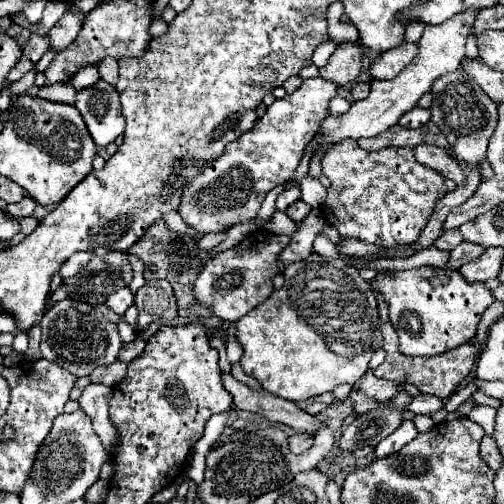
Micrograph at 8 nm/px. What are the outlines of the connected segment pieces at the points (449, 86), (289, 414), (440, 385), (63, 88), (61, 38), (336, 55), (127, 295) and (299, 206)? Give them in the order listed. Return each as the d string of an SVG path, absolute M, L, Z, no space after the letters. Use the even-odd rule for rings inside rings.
M457 68L455 72L449 72L449 74L441 76L441 78L437 78L435 84L433 84L431 94L433 94L431 120L435 124L439 124L439 128L445 134L447 142L451 144L455 156L465 162L465 164L461 164L461 168L463 168L463 172L467 176L467 182L465 182L465 186L459 186L455 192L445 194L437 202L435 212L431 214L427 226L423 228L421 236L411 246L415 252L433 246L433 242L443 234L443 222L445 222L449 210L455 208L455 206L459 206L459 204L463 204L469 196L475 194L475 188L481 184L477 164L485 160L485 156L487 156L487 144L489 144L489 138L493 136L495 124L497 124L497 104L493 104L493 100L487 100L487 94L481 90L481 86L475 80L471 80L463 72L463 68Z
M223 374L223 386L233 396L231 410L247 410L265 416L271 422L287 424L299 432L317 432L319 420L311 414L305 414L295 406L295 402L283 400L279 396L273 396L265 390L253 390L243 382L237 382L231 374Z
M381 322L379 328L381 328L381 334L383 334L383 350L387 352L387 358L379 368L373 370L373 374L377 378L383 378L383 380L393 380L393 382L399 382L399 384L413 384L415 388L419 388L419 392L439 396L441 400L447 400L461 386L461 382L465 382L469 378L469 374L473 370L473 364L477 360L477 348L473 348L471 344L463 344L463 346L453 348L453 350L441 354L441 356L435 356L435 358L403 356L397 350L397 336L395 336L393 326L389 322Z
M51 84L51 86L43 86L37 94L43 100L51 100L51 102L61 102L61 104L73 104L75 100L75 88L71 88L71 84Z
M65 12L63 18L49 30L49 48L53 52L67 48L75 40L77 32L81 30L83 18L85 18L83 12L79 12L79 16L71 16L69 12Z
M343 44L343 48L333 52L329 62L319 70L319 76L341 88L359 76L361 58L363 48L359 44Z
M125 286L125 288L119 288L119 292L111 294L105 304L107 304L107 308L109 308L111 312L115 312L115 314L121 316L121 314L131 306L131 302L133 302L133 294L131 294L131 290Z
M297 200L293 206L289 206L287 210L285 210L285 214L293 220L293 222L301 222L307 214L309 214L309 210L311 210L311 206L307 204L307 202L303 202L303 200Z

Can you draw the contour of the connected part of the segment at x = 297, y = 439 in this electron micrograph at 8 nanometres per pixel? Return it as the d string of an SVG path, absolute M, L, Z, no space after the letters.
M293 434L289 436L289 450L293 454L301 454L305 450L309 450L313 444L313 438L309 434Z

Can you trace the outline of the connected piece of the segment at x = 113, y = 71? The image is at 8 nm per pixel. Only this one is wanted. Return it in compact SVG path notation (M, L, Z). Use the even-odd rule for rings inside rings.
M115 58L101 60L101 64L97 68L99 68L99 74L101 74L103 80L107 80L111 86L117 84L117 80L119 80L119 66L117 66Z

